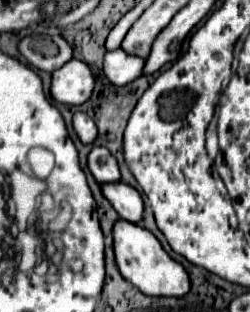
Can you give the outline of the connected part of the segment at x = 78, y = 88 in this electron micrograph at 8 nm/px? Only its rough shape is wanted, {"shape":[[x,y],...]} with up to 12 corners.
{"shape":[[70,59],[52,71],[52,99],[78,107],[94,89],[90,67]]}

